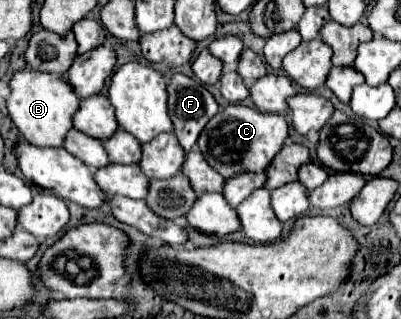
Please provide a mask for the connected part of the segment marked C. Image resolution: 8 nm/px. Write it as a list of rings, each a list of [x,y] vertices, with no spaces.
[[[229,104],[207,122],[203,132],[199,134],[197,146],[211,168],[215,168],[223,178],[229,178],[237,172],[265,170],[265,166],[283,146],[287,134],[289,126],[283,116],[263,114],[245,104]]]

